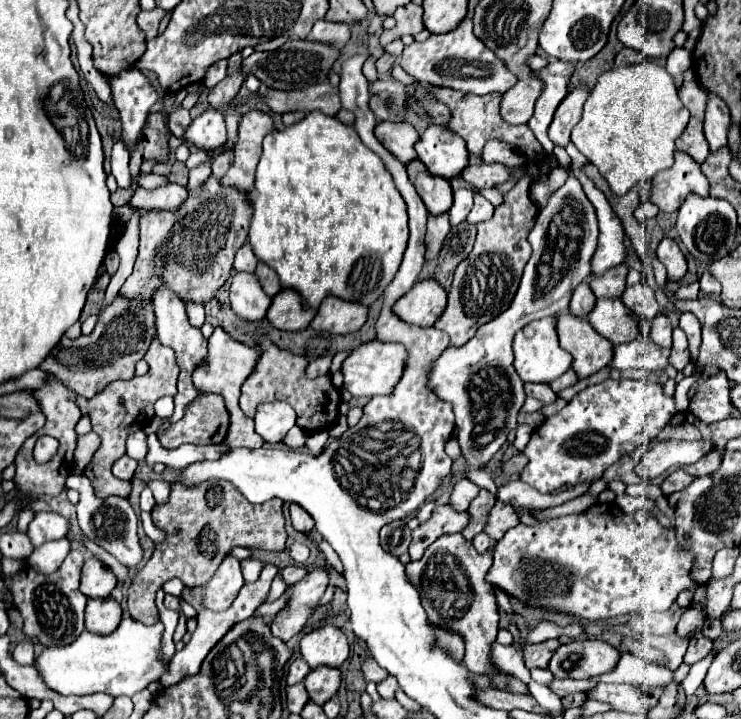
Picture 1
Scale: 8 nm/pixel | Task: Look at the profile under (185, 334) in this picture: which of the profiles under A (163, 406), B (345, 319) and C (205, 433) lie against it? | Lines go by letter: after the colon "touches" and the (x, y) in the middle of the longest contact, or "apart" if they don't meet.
A: touches (173, 409)
B: apart
C: touches (185, 407)

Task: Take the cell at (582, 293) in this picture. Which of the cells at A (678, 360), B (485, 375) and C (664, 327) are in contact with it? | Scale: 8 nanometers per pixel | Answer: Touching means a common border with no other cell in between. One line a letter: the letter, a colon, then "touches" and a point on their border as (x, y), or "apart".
A: apart
B: touches (574, 290)
C: apart

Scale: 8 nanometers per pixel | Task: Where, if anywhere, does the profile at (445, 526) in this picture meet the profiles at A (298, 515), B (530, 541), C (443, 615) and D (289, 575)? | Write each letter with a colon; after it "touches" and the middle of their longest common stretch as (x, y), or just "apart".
A: apart
B: apart
C: touches (434, 541)
D: apart

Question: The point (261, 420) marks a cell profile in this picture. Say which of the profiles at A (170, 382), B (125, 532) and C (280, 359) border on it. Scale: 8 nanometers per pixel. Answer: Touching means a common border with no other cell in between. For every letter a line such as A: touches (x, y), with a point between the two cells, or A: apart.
A: apart
B: apart
C: touches (278, 401)

